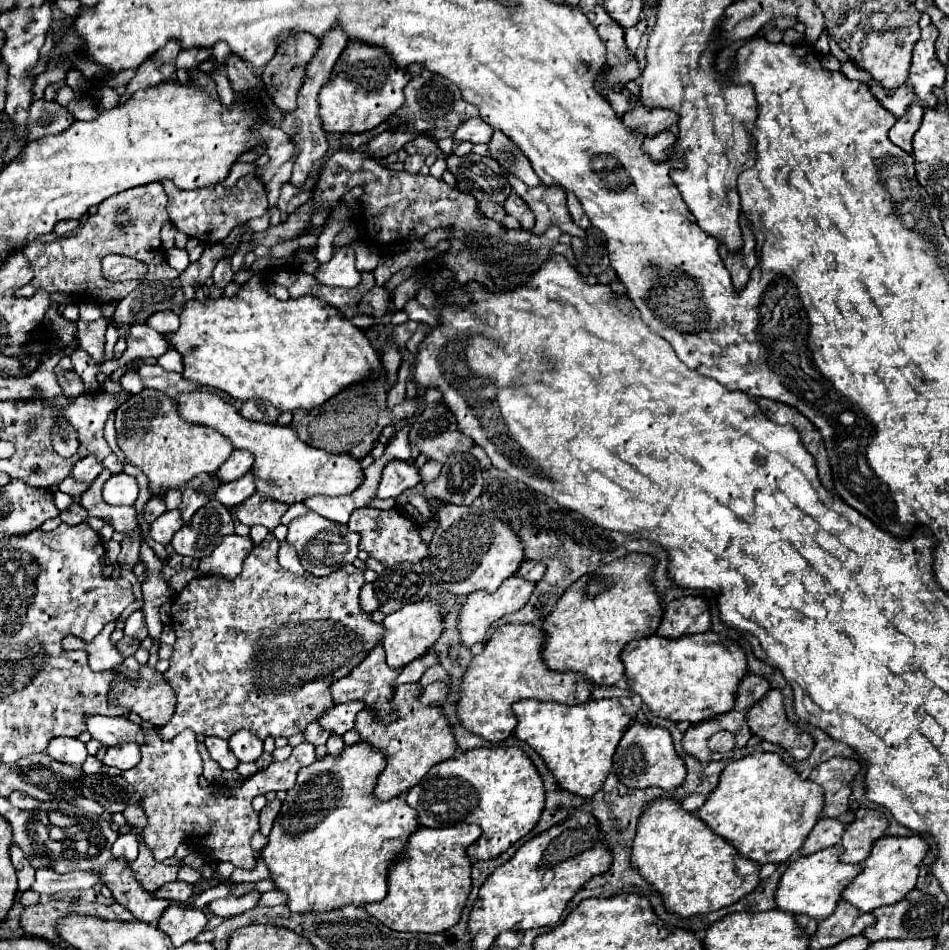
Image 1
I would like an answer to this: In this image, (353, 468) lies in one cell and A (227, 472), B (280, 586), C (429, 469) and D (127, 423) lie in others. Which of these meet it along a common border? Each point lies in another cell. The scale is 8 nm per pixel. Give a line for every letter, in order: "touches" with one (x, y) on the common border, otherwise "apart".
A: touches (251, 452)
B: apart
C: apart
D: touches (204, 425)

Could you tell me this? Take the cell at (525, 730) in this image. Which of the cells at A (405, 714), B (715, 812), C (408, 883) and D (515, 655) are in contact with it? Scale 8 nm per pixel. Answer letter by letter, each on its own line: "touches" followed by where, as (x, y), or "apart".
A: apart
B: apart
C: apart
D: touches (545, 700)

